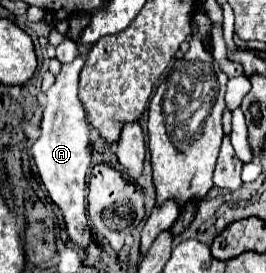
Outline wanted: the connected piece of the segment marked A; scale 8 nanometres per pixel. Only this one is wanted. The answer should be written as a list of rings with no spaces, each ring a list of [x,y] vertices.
[[[79,45],[79,55],[71,63],[63,63],[57,81],[45,93],[45,111],[41,121],[41,137],[31,147],[39,177],[49,193],[49,199],[61,209],[67,235],[79,247],[87,247],[93,239],[86,210],[87,169],[91,163],[91,143],[89,143],[89,121],[85,119],[83,103],[77,97],[79,73],[85,65],[89,47]]]

